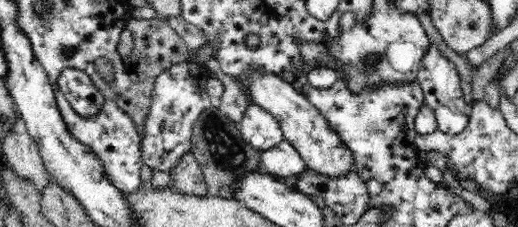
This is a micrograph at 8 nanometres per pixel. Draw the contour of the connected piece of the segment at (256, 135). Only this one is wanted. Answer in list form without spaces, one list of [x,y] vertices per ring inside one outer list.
[[[254,103],[247,106],[237,127],[244,141],[261,152],[277,146],[285,139],[277,119]]]

